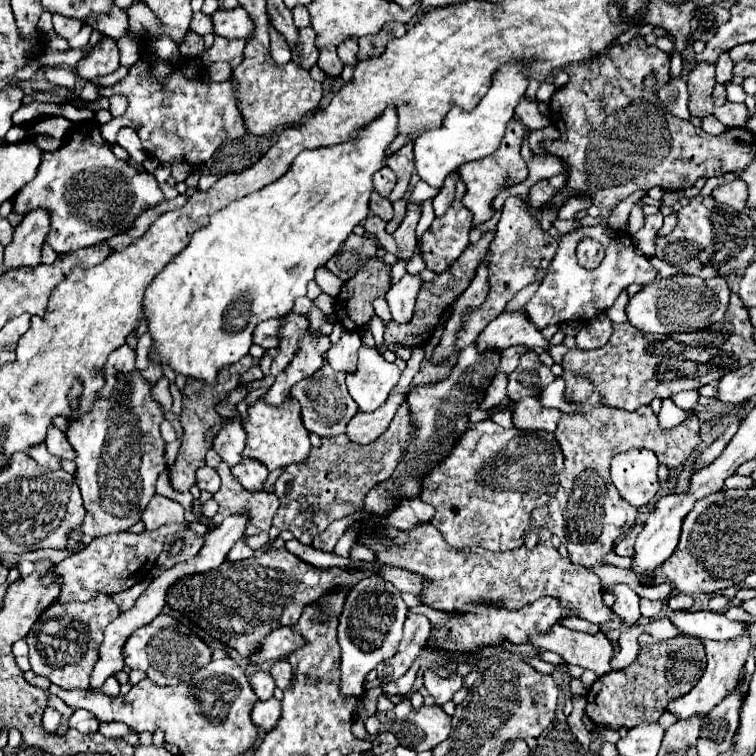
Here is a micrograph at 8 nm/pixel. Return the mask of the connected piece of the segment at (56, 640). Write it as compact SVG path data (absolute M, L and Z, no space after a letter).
M97 595L87 603L53 603L25 637L29 645L31 671L47 677L61 689L87 689L91 671L99 659L103 631L119 613L119 607L107 595Z

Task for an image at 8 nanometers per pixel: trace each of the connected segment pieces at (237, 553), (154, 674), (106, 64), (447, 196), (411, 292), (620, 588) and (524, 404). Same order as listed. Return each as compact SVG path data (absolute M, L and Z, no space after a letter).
M239 539L239 541L231 547L231 551L229 551L229 555L227 555L227 559L231 559L231 561L241 561L241 559L249 559L249 557L253 557L253 549L245 543L245 539Z
M159 615L153 619L153 623L147 623L145 627L139 627L133 631L133 635L125 641L123 647L123 659L125 665L131 669L141 669L147 673L149 679L153 679L159 685L177 685L177 683L189 683L191 675L209 663L211 649L189 631L183 623L169 615Z
M103 37L93 47L89 57L83 57L77 63L77 73L85 81L91 81L101 75L109 75L115 69L119 69L119 49L117 49L115 39L109 39L109 37Z
M457 173L447 175L447 179L445 179L445 183L441 185L437 197L433 199L433 207L435 207L435 213L437 213L437 215L441 215L441 213L445 213L445 211L449 209L453 197L455 197L455 183L457 183L457 177L459 177Z
M405 275L399 283L395 283L389 293L389 309L393 315L395 323L409 323L413 317L413 307L415 307L415 297L421 289L421 281L417 275Z
M617 585L615 587L617 601L613 605L613 613L621 617L627 625L635 625L637 619L641 617L639 613L639 597L629 589L629 585Z
M529 397L529 399L515 401L511 415L513 415L513 427L517 427L521 431L549 431L549 433L553 433L561 411L545 409L545 407L541 407L537 397Z

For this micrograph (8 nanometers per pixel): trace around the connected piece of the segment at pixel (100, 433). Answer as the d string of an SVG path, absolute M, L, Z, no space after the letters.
M129 345L117 347L117 351L109 353L109 359L105 361L105 387L101 389L101 399L97 399L97 403L93 403L93 409L85 415L67 417L67 439L73 451L77 453L75 477L87 511L83 519L83 533L91 537L119 533L129 529L133 523L141 521L141 511L155 495L157 477L167 469L165 441L159 435L159 425L165 419L165 411L163 405L151 397L151 387L153 383L149 383L135 369L135 351Z

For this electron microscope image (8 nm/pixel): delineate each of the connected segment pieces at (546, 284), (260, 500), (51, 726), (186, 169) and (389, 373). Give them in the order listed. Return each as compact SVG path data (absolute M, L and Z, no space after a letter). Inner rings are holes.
M607 225L581 227L581 229L575 229L575 231L559 237L557 255L553 257L549 271L543 277L537 293L523 305L523 313L539 331L547 325L561 325L565 321L585 323L585 321L605 313L615 303L621 289L625 289L631 283L649 285L655 279L655 275L657 275L657 269L649 263L649 259L645 255L637 255L635 245L625 231L621 231L621 229L617 231ZM581 237L597 239L605 247L605 259L593 271L587 271L577 265L575 247Z
M222 461L217 467L217 473L221 477L221 489L213 495L219 503L219 511L213 517L213 523L219 525L225 517L241 511L251 513L251 521L247 525L247 535L257 535L261 531L269 531L273 525L273 515L279 507L279 501L275 495L259 493L259 491L245 490L239 482L233 479L230 466Z
M47 707L45 713L43 713L43 721L41 721L43 723L43 729L49 731L49 733L53 733L59 727L59 719L61 719L61 715L55 709Z
M176 163L171 167L171 175L176 182L184 182L188 175L193 171L193 167L188 163Z
M361 345L357 371L347 373L347 389L361 411L375 411L399 381L399 367L383 359L377 349Z

